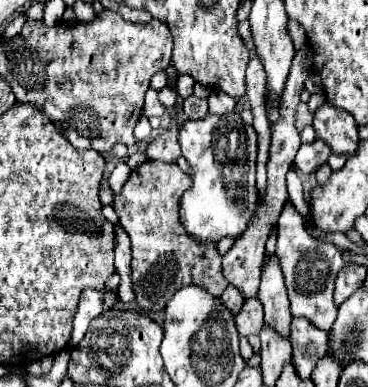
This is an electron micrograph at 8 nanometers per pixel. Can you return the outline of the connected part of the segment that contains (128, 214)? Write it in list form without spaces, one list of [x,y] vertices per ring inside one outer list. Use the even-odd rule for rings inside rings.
[[[145,161],[131,171],[131,177],[115,195],[113,209],[117,211],[119,223],[131,239],[131,277],[135,301],[145,313],[165,309],[167,301],[179,287],[199,285],[211,295],[221,295],[229,285],[221,273],[223,257],[217,243],[195,239],[179,221],[179,201],[189,185],[193,185],[191,177],[185,175],[175,163]]]

